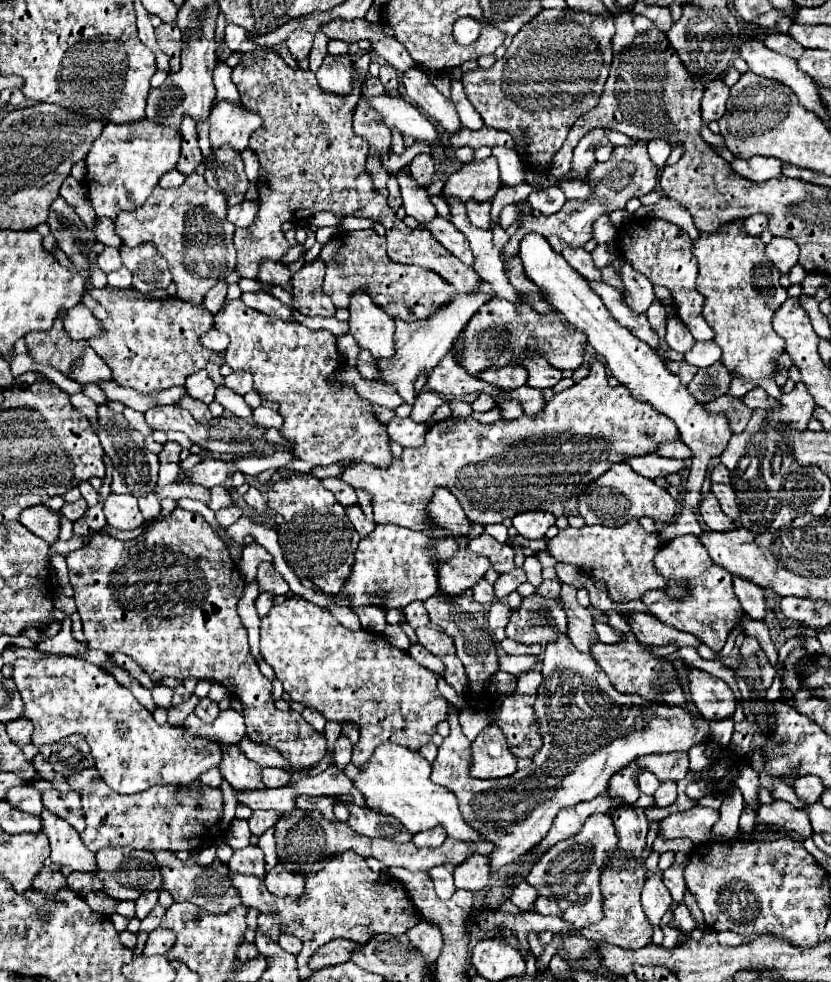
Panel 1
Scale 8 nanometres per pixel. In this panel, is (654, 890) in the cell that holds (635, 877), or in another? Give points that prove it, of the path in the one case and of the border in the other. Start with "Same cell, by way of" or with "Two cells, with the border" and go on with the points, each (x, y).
Two cells, with the border (648, 875), (640, 896), (640, 900), (643, 911), (645, 912), (647, 919), (649, 919), (654, 929), (652, 940)

